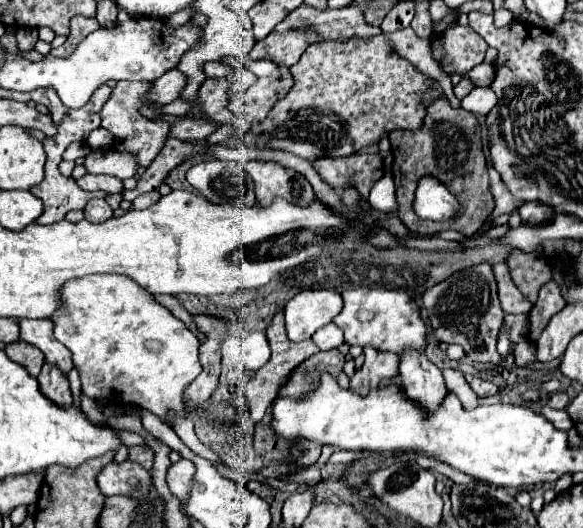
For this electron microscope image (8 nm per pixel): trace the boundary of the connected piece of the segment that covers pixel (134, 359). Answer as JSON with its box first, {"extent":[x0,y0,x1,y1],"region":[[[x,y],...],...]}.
{"extent":[51,273,225,465],"region":[[[95,273],[95,275],[85,275],[85,277],[77,277],[77,279],[73,279],[73,281],[67,281],[67,283],[61,285],[61,289],[59,289],[59,299],[61,299],[61,307],[51,315],[53,333],[55,333],[55,339],[61,341],[61,343],[71,351],[71,355],[73,355],[73,365],[75,365],[75,369],[79,371],[79,377],[81,377],[81,383],[83,383],[83,393],[85,393],[89,399],[93,399],[93,401],[103,399],[103,401],[109,401],[109,403],[115,403],[115,405],[133,405],[133,407],[147,409],[147,411],[155,413],[159,419],[163,419],[163,421],[167,419],[169,413],[175,413],[175,419],[173,419],[171,423],[173,423],[173,431],[181,437],[181,441],[183,441],[195,455],[199,455],[199,457],[203,457],[203,459],[209,459],[211,463],[221,463],[221,465],[225,465],[225,463],[221,461],[221,457],[219,457],[213,449],[209,449],[207,445],[203,445],[203,443],[197,439],[197,435],[195,435],[195,431],[193,431],[193,421],[187,421],[187,419],[183,417],[183,411],[185,411],[185,409],[183,409],[183,393],[185,393],[185,389],[189,387],[189,383],[201,373],[201,363],[199,363],[199,341],[197,341],[197,337],[185,327],[185,323],[179,321],[167,307],[163,307],[161,303],[157,303],[157,301],[153,299],[153,295],[151,295],[149,291],[145,291],[139,283],[135,283],[131,277],[115,275],[115,273]]]}

